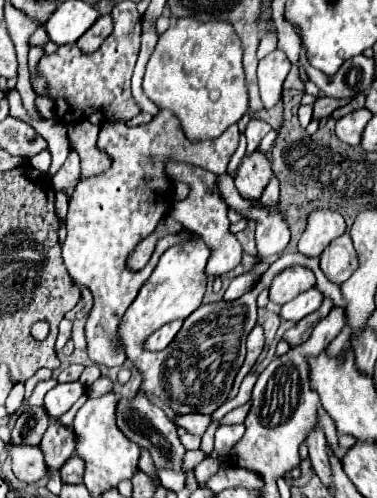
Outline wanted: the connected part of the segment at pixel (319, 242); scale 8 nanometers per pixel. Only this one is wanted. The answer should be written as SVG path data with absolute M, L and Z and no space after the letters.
M314 210L308 218L308 226L298 242L298 252L310 258L316 258L324 248L342 236L346 230L344 218L332 210Z

